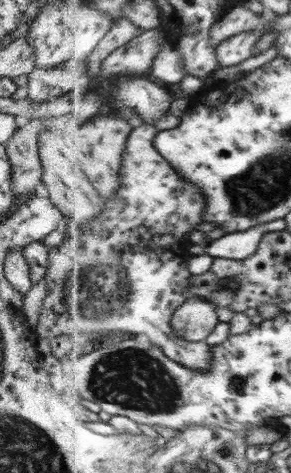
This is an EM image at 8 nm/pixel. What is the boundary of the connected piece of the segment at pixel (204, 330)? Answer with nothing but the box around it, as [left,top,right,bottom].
[172,296,218,341]

